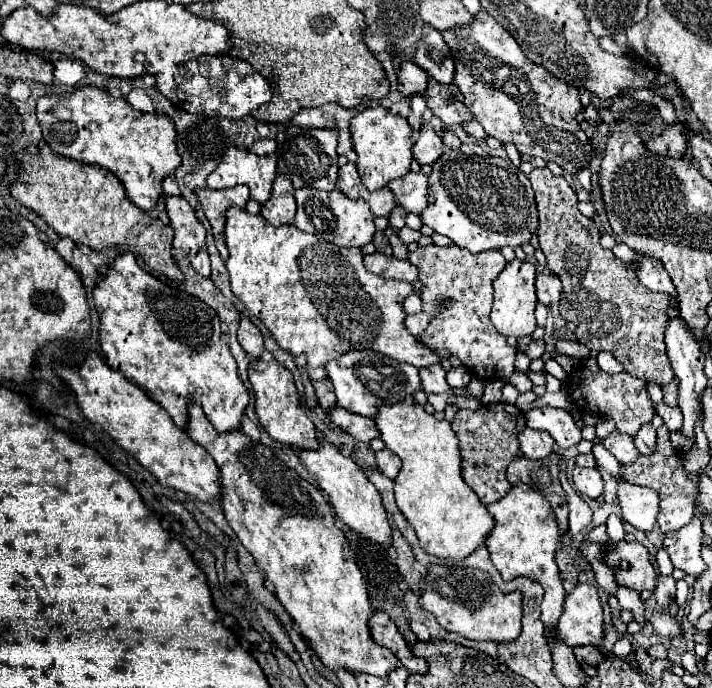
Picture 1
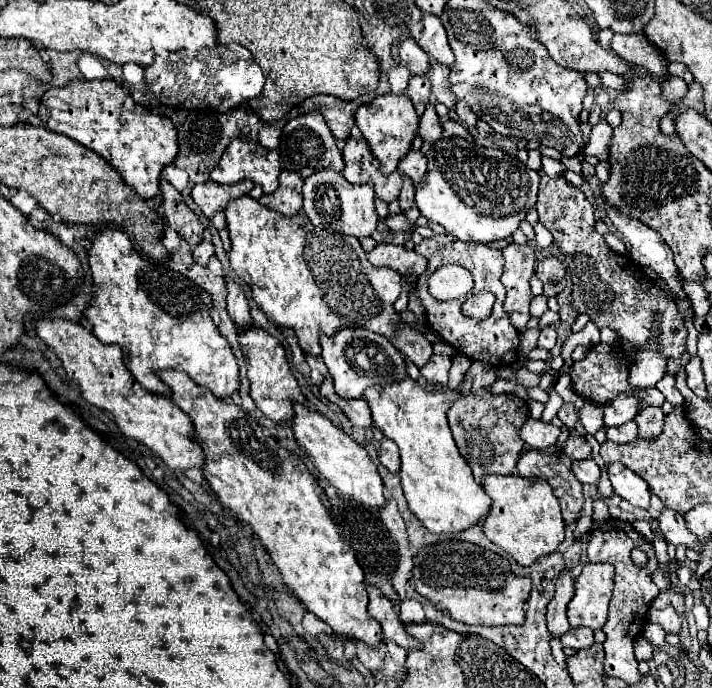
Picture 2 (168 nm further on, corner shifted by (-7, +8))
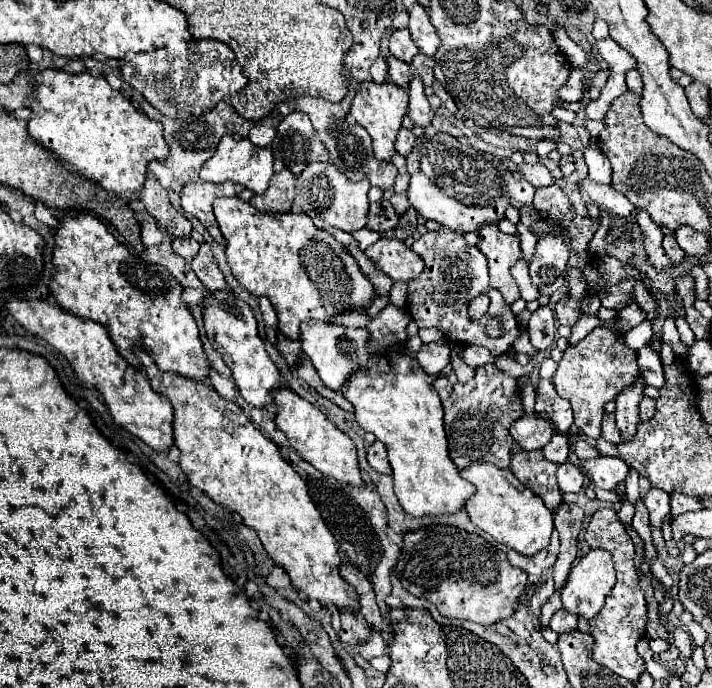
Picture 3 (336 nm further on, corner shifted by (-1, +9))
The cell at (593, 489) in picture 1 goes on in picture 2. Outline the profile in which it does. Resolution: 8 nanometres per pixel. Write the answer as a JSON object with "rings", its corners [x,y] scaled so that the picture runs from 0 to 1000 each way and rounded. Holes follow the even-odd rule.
{"rings":[[[822,667],[822,670],[805,670],[802,685],[808,688],[808,693],[816,702],[827,702],[827,705],[838,705],[841,693],[844,693],[844,682],[833,667]]]}

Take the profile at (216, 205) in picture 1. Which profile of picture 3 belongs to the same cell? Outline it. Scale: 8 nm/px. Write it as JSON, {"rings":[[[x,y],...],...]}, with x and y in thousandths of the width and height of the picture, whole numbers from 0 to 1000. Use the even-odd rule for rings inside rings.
{"rings":[[[279,262],[271,267],[260,267],[254,276],[254,302],[271,311],[308,358],[316,358],[316,346],[305,328],[296,297],[305,285],[333,285],[338,276],[344,276],[338,267],[324,267],[324,265],[294,267]]]}

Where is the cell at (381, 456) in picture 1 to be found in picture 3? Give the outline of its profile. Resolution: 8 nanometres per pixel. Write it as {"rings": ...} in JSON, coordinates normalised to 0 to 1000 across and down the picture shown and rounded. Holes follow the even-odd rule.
{"rings":[[[532,640],[515,651],[515,672],[532,689],[549,689],[549,674],[544,669],[544,651]]]}

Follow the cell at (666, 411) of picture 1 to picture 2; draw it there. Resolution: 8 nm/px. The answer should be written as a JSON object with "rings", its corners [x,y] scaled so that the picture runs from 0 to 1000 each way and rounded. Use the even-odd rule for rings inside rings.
{"rings":[[[934,542],[934,548],[923,557],[923,565],[934,574],[934,580],[945,589],[945,592],[956,592],[959,586],[962,586],[962,580],[959,580],[959,574],[951,568],[951,563],[948,563],[948,548],[942,548],[940,542]]]}

